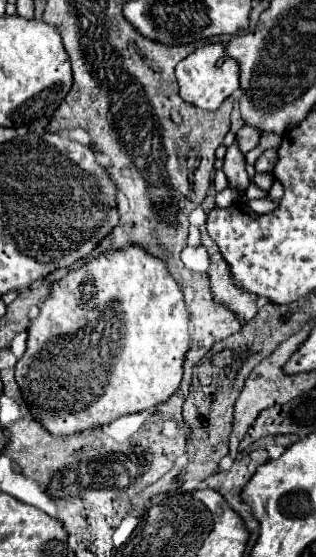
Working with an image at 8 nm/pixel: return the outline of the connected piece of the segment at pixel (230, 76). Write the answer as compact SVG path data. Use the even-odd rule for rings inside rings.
M206 44L194 50L188 58L178 62L176 80L180 86L180 98L202 110L218 110L222 102L240 86L238 82L238 64L226 56L222 44Z

